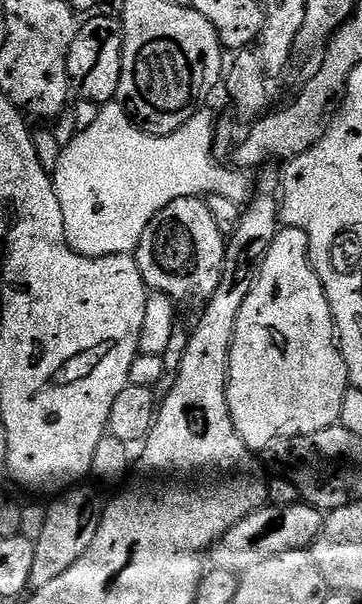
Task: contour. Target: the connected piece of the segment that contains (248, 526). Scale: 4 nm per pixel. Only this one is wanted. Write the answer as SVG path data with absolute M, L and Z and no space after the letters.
M305 503L260 508L240 519L236 527L232 527L220 540L215 541L213 549L208 553L209 564L220 571L232 571L241 575L268 559L276 559L276 555L309 550L322 536L323 520L323 510Z

